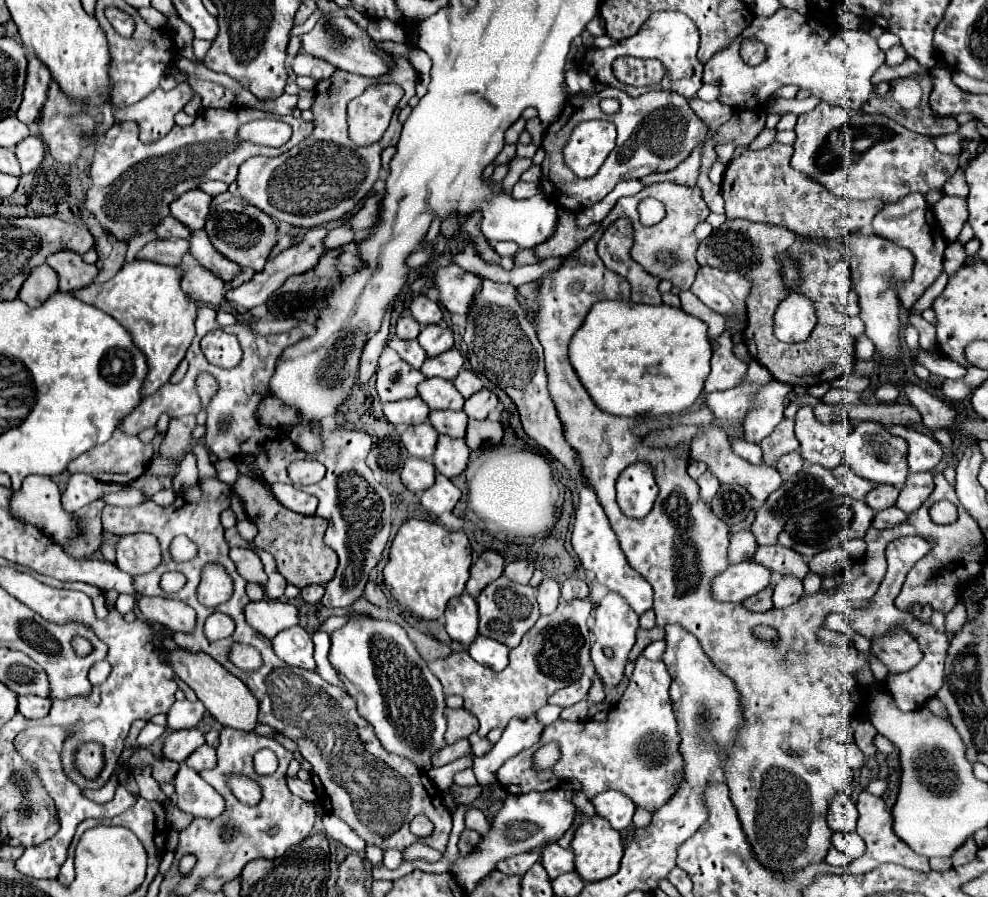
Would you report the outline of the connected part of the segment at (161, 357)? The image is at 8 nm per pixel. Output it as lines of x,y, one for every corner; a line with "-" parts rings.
133,260
125,264
115,278
103,284
91,284
89,288
73,292
79,300
107,312
117,322
127,328
133,338
133,344
145,354
149,372
145,376
141,396
157,392
163,384
169,382
171,374
185,358
187,348
195,338
195,302
179,286
181,270
173,266
163,266
155,262

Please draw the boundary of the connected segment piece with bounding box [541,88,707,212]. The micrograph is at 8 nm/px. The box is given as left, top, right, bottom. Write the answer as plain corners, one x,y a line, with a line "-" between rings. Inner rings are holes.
605,88
599,96
593,98
581,98
581,96
569,96
565,104
565,112
561,112
559,120
553,122
545,136
543,136
543,148
547,152
547,158
541,166
541,188
549,200
553,200
557,206
561,204
567,210
581,210
587,206
597,204
603,200
619,182
623,180
637,180
643,176
649,176
653,172
669,172
677,168
691,152
693,148
705,138
707,126
695,116
689,102
683,96
677,96
675,92
651,92
645,96
639,96
633,100
621,90
-
601,98
615,98
621,102
621,110
617,114
605,114
599,108
-
603,118
617,126
617,146
613,154
603,162
599,168
599,174
591,178
577,178
563,160
563,148
567,144
567,136
575,130
579,122

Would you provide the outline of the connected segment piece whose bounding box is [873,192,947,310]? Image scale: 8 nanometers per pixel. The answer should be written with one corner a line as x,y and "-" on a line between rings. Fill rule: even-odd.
914,192
907,195
907,198
895,202
895,204
885,204
877,216
873,218
873,232
883,236
883,238
889,238
891,242
907,248
913,252
915,256
915,270
913,270
913,278
901,286
901,306
905,310
909,310
917,298
937,280
937,276
943,272
943,250
947,246
945,238
941,236
933,236
933,221
928,217
931,214
930,206
925,200
925,196
921,193
-
926,214
929,214
926,218
-
926,232
931,234
926,236

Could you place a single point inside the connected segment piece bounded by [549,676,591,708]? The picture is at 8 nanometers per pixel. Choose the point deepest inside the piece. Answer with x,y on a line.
577,691

